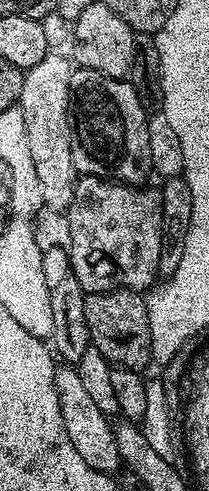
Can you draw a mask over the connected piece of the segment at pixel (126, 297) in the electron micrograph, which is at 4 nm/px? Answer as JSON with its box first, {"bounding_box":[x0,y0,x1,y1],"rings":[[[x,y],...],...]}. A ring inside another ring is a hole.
{"bounding_box":[83,289,153,371],"rings":[[[110,289],[107,293],[86,293],[83,312],[87,315],[87,331],[91,345],[98,348],[109,364],[119,369],[145,371],[153,361],[149,306],[140,292]]]}

